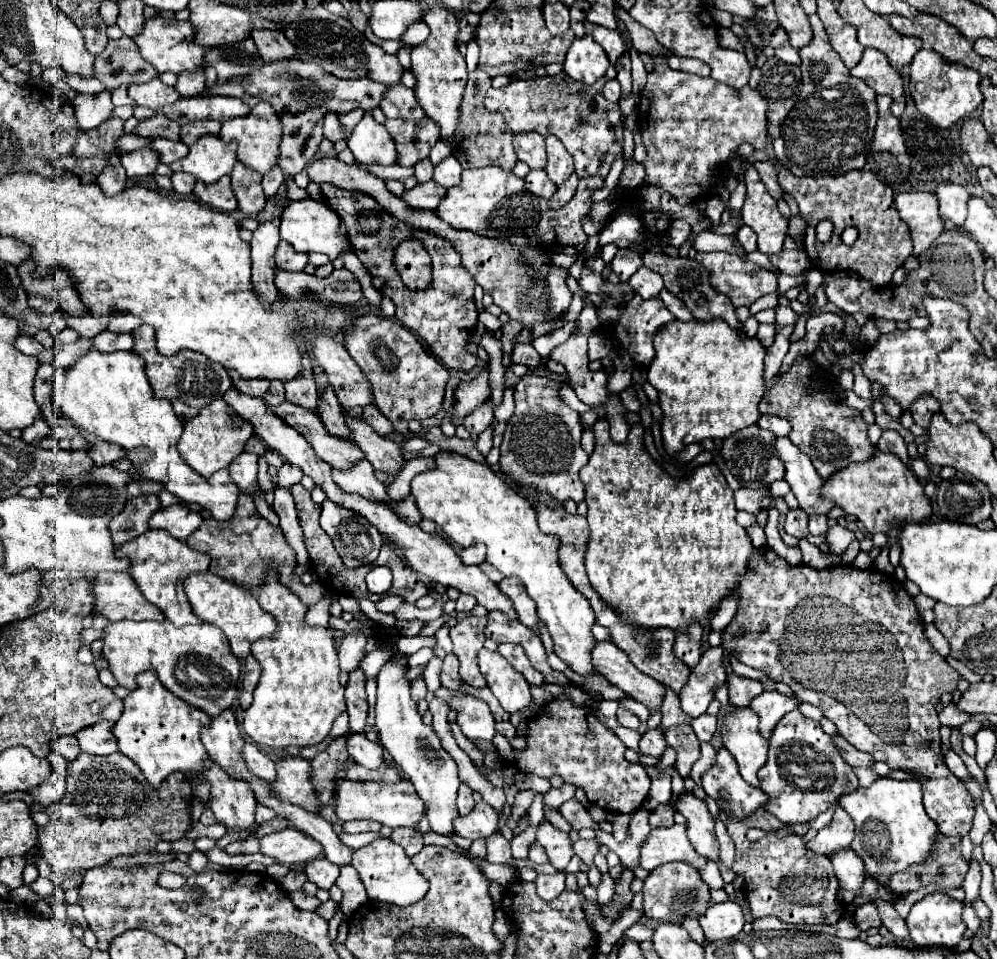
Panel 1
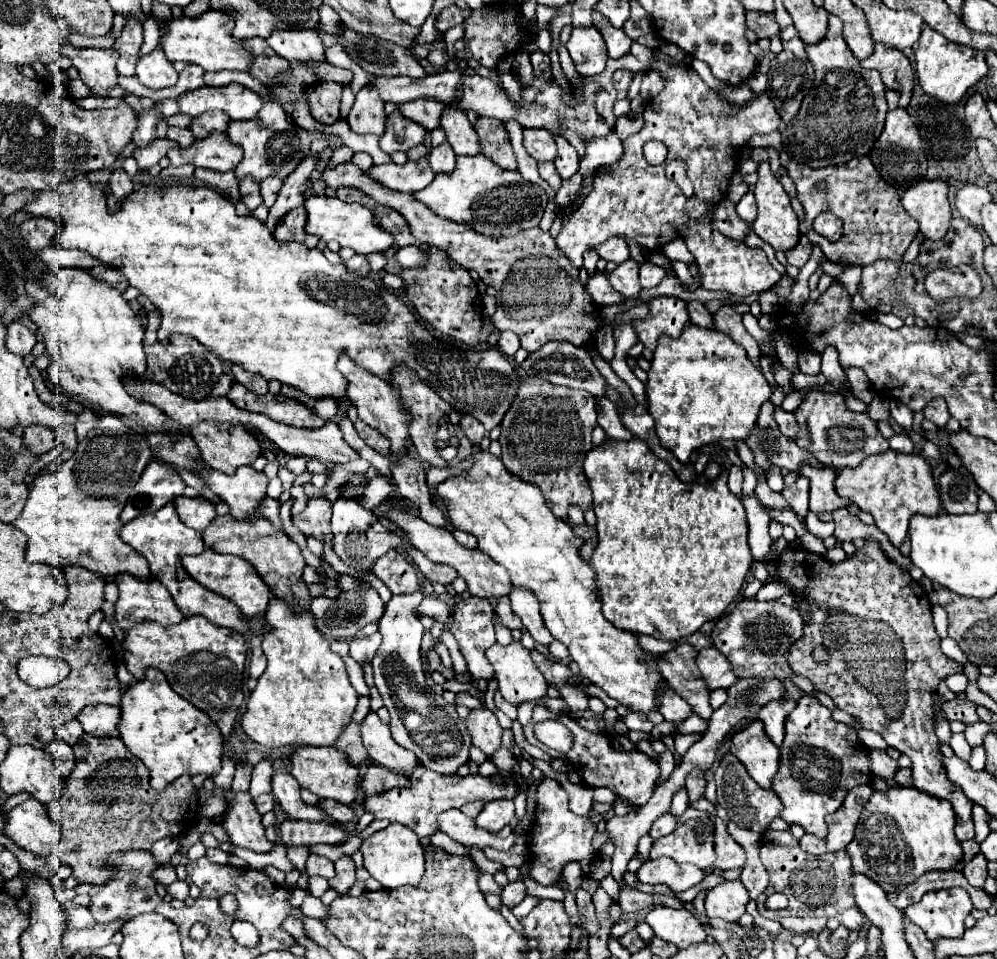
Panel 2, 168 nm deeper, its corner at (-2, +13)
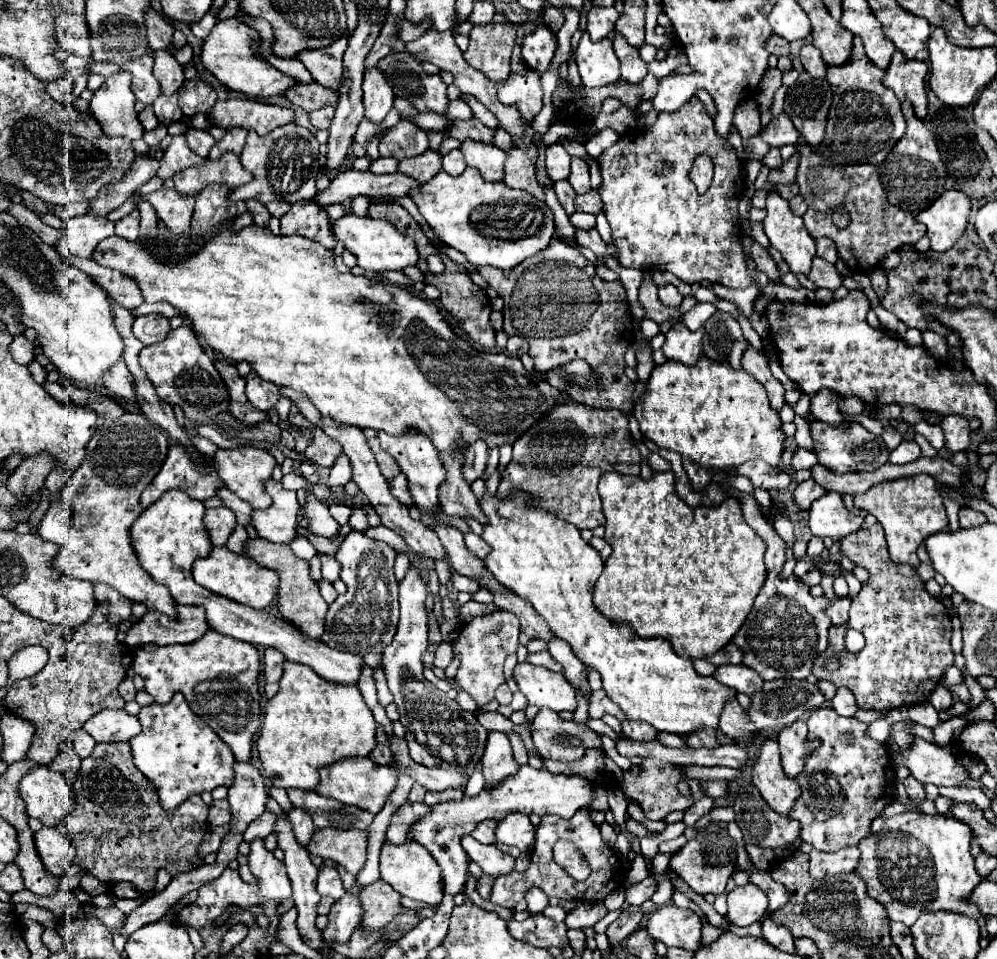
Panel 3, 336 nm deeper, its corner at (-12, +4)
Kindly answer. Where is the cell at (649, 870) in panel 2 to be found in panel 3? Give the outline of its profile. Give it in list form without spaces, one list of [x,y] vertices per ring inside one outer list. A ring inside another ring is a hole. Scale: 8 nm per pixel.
[[[647,877],[647,879],[639,881],[637,885],[631,885],[631,887],[625,889],[625,901],[629,905],[641,905],[643,901],[647,901],[647,899],[653,897],[655,889],[657,889],[655,877]]]

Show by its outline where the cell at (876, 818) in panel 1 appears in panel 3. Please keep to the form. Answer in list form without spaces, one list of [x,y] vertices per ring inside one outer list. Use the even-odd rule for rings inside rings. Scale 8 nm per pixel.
[[[905,811],[893,817],[877,817],[871,823],[871,833],[859,841],[861,861],[855,873],[859,873],[865,879],[869,895],[887,909],[887,915],[893,921],[913,925],[923,913],[933,913],[941,909],[957,911],[969,917],[979,917],[977,907],[973,903],[967,903],[971,889],[975,889],[981,883],[981,875],[975,871],[975,859],[969,853],[969,843],[969,825],[941,813],[927,815]]]

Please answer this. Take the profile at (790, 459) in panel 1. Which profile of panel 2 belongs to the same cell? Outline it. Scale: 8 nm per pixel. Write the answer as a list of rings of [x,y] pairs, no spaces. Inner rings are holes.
[[[803,466],[801,476],[807,476],[811,480],[811,488],[809,488],[809,510],[811,512],[815,514],[835,512],[849,504],[835,492],[833,482],[837,474],[833,470],[815,470],[811,466]]]

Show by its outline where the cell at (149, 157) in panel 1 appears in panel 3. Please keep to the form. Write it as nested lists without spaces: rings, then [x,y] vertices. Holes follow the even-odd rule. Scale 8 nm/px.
[[[185,135],[173,137],[171,145],[167,147],[167,151],[161,157],[161,167],[157,171],[157,177],[161,179],[169,179],[173,177],[173,173],[177,169],[185,169],[189,165],[199,165],[203,161],[203,157],[197,157],[185,143]]]

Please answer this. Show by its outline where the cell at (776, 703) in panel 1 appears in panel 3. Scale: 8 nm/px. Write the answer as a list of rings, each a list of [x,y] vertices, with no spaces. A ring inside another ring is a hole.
[[[793,725],[783,727],[777,741],[779,741],[779,749],[781,749],[781,761],[783,761],[783,769],[789,777],[797,777],[803,765],[805,755],[809,753],[809,749],[813,749],[811,741],[805,741],[807,731],[795,731]]]

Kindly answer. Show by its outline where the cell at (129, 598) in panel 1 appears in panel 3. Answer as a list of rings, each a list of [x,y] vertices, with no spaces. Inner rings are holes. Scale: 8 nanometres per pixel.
[[[177,605],[177,619],[171,619],[165,613],[157,613],[157,609],[151,609],[131,625],[125,637],[125,645],[141,647],[147,643],[193,643],[207,629],[209,625],[205,621],[205,611],[201,607]]]

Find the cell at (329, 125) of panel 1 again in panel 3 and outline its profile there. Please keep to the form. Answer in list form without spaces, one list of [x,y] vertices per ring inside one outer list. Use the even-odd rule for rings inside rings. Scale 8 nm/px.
[[[323,107],[323,109],[319,109],[319,111],[309,113],[311,125],[313,125],[315,129],[327,129],[327,127],[331,125],[333,113],[335,113],[335,109],[331,109],[331,107]]]

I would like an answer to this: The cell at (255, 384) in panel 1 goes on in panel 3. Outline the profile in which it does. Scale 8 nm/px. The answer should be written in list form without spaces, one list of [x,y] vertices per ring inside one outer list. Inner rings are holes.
[[[249,373],[247,377],[247,399],[249,403],[255,407],[255,409],[261,409],[261,411],[267,411],[271,407],[275,407],[275,403],[279,401],[279,389],[277,385],[269,383],[269,381],[261,381],[257,377],[257,373]]]

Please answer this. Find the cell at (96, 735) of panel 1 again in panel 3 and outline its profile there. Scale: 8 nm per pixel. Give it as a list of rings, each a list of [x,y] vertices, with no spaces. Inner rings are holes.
[[[105,709],[93,715],[83,729],[97,741],[97,743],[111,743],[111,741],[129,741],[137,733],[141,733],[141,723],[137,717],[131,717],[125,709]]]

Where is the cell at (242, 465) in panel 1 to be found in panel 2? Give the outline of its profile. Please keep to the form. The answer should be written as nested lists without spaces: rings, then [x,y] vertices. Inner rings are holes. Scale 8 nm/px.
[[[265,498],[263,500],[263,504],[261,504],[261,514],[267,518],[267,520],[271,520],[273,524],[275,524],[275,528],[283,528],[283,524],[281,524],[281,518],[279,518],[279,506],[281,506],[281,502],[279,500],[273,500],[273,498]]]

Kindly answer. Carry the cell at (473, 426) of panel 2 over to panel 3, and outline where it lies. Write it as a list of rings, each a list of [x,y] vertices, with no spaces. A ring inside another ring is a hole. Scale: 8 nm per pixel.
[[[483,439],[471,443],[469,449],[465,451],[465,467],[463,467],[465,481],[473,483],[475,479],[479,479],[487,467],[487,459],[489,459],[487,443]]]

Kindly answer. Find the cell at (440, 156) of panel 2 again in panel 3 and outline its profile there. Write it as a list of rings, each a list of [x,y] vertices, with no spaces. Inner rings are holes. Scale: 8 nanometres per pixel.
[[[453,149],[451,153],[447,153],[447,155],[443,157],[443,171],[447,171],[447,173],[453,175],[453,177],[461,175],[465,167],[467,167],[467,165],[465,165],[459,149]]]

